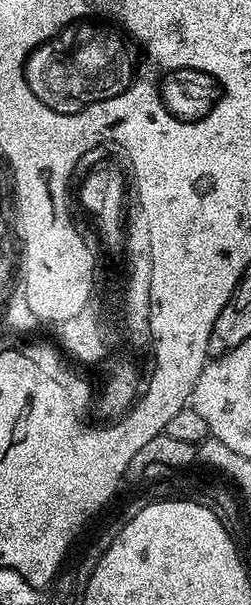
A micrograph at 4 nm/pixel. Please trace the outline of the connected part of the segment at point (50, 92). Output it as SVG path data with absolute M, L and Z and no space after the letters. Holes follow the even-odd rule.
M86 19L81 23L68 25L55 37L51 37L49 41L38 45L30 52L30 58L26 60L26 82L32 95L36 95L36 99L52 111L78 113L89 105L107 101L118 94L118 77L114 77L114 73L131 73L130 60L136 56L135 50L130 49L129 44L131 45L131 42L124 36L123 30L110 23L95 23ZM114 61L126 61L126 65L118 69Z

